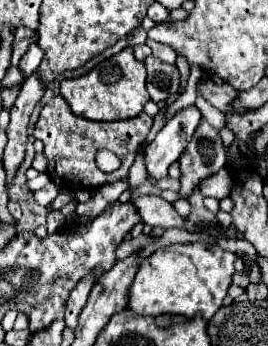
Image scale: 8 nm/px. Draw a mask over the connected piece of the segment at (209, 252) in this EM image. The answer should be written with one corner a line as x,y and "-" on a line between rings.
195,242
195,244
171,244
171,246
165,246
165,248
159,248
157,252
153,252
151,256
147,256
145,260
143,260
143,264
139,266
139,272
135,274
135,280
133,280
133,284
131,284
131,288
129,288
129,300
127,300
127,308
133,312
133,314
137,314
137,316
163,316
163,314
183,314
183,316
187,316
187,318
193,318
193,316
197,316
197,314
203,314
203,320
209,320
219,308
221,308
221,302
223,302
223,298
227,296
227,288
229,288
229,284
231,284
231,276
233,276
233,272
235,272
235,268
233,268
233,264
235,264
235,260
237,260
237,256
233,254
233,252
227,252
227,250
221,250
219,246
205,246
205,244
201,244
201,242

